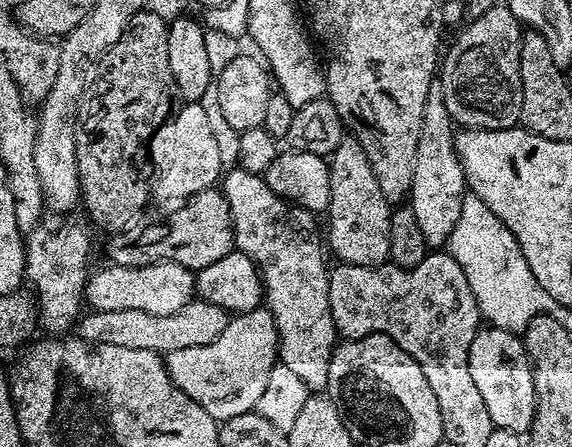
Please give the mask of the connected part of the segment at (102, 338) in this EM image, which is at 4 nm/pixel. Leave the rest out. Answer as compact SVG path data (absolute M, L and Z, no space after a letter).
M193 300L181 308L181 312L173 312L173 316L152 316L150 312L137 312L134 308L125 308L125 312L101 312L94 310L80 317L77 323L78 337L84 342L97 344L117 344L117 348L141 348L160 356L178 350L179 348L196 348L203 344L213 344L217 336L221 335L227 326L228 311L217 304L209 304L202 300Z

